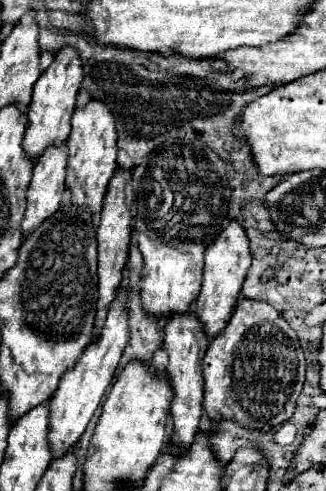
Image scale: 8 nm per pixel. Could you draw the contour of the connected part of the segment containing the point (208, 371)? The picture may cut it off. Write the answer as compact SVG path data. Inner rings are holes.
M243 297L235 311L225 325L223 331L219 331L205 353L203 359L203 377L205 377L205 399L203 409L211 417L211 421L223 421L223 419L235 419L245 427L259 427L259 429L273 429L281 423L285 423L293 411L297 397L303 389L305 381L305 355L301 341L297 339L295 331L289 327L289 323L265 301Z

